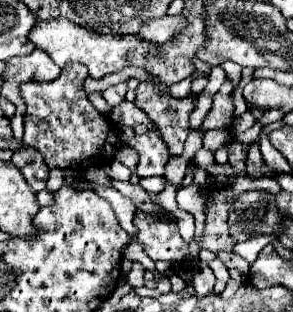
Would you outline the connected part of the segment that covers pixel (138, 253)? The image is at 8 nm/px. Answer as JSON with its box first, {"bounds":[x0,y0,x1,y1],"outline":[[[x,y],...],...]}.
{"bounds":[124,241,163,282],"outline":[[[131,241],[126,249],[124,257],[132,262],[138,262],[142,264],[145,269],[152,271],[156,282],[163,278],[163,275],[156,270],[155,262],[147,256],[140,243]]]}

